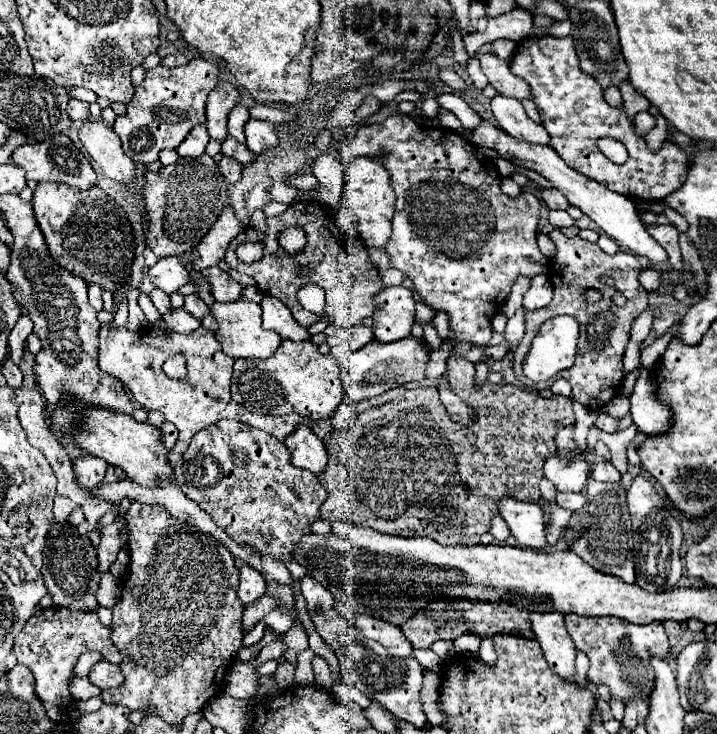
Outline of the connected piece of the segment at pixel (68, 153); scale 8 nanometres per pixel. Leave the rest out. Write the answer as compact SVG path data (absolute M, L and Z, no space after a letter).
M55 136L53 140L45 140L45 142L35 142L35 144L25 144L13 150L11 160L21 166L25 170L27 180L35 180L35 182L65 182L69 186L75 188L89 188L95 184L97 174L91 168L89 160L81 154L81 150L65 136Z

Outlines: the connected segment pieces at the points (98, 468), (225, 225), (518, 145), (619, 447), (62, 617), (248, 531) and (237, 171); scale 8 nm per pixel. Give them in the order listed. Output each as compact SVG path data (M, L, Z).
M79 456L73 462L73 470L75 470L77 484L81 488L95 488L103 482L107 464L105 464L105 460L95 458L95 456Z
M225 206L221 216L217 218L217 222L213 224L213 228L199 242L199 246L195 246L193 250L189 250L181 256L183 260L189 260L195 264L193 278L199 282L199 290L195 294L201 296L205 300L205 304L209 304L209 306L213 304L213 296L211 296L211 288L207 286L207 282L201 276L201 270L215 266L219 260L223 260L225 248L241 230L243 230L241 220L237 220L231 206Z
M481 120L479 126L473 128L471 134L473 134L473 142L477 142L479 148L493 148L493 150L499 152L501 158L511 160L515 166L529 168L529 170L541 174L543 178L547 178L551 182L551 186L555 190L559 190L569 200L571 206L577 206L583 214L587 214L623 250L629 250L629 252L633 252L641 258L647 258L647 260L651 260L651 264L657 264L657 266L665 266L669 262L667 252L651 238L651 234L645 230L643 222L637 218L635 202L631 198L615 194L615 192L607 190L605 186L601 186L599 182L589 180L583 174L575 172L573 168L563 164L563 160L557 156L557 152L551 146L541 146L541 144L529 144L529 142L515 140L515 138L507 136L501 128L497 128L495 124L491 124L487 120Z
M635 424L627 426L625 430L617 430L615 434L605 434L605 432L599 432L599 438L609 446L611 450L611 460L613 460L613 466L625 474L627 472L627 444L635 438L635 434L639 432L639 428Z
M49 608L47 612L39 610L37 614L33 614L22 631L16 636L13 648L17 662L33 672L33 676L35 676L35 692L41 698L43 706L45 708L59 708L59 710L63 710L63 708L69 710L71 704L73 704L73 700L69 696L69 690L67 690L67 682L69 682L69 678L73 674L77 658L83 652L97 650L97 652L101 652L105 656L105 660L109 660L113 664L121 664L125 660L125 656L113 646L109 630L99 622L95 612L71 612L67 608Z
M219 420L217 424L197 432L187 452L177 458L173 474L185 496L195 500L213 518L213 522L217 522L217 526L223 528L237 544L251 546L257 554L271 556L281 562L291 558L303 534L311 534L309 526L321 518L319 510L327 498L325 486L319 482L317 476L313 476L313 472L291 464L289 450L283 442L237 420Z
M223 156L223 158L221 158L221 162L219 162L219 170L221 170L221 174L223 174L231 184L235 184L237 180L241 180L243 164L241 164L241 162L237 162L235 158Z

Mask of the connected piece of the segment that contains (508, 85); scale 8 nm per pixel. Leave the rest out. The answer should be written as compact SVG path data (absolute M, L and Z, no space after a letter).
M485 52L479 54L481 60L481 70L487 76L489 84L495 86L495 90L503 96L511 96L517 100L523 98L531 98L531 90L527 86L525 80L517 78L511 70L509 70L509 62L501 60L499 56L495 56L493 52Z

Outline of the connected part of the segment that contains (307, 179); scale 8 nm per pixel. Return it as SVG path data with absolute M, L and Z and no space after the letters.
M297 174L288 177L289 186L293 188L303 188L303 190L309 190L309 188L317 188L319 182L315 176L311 174Z

